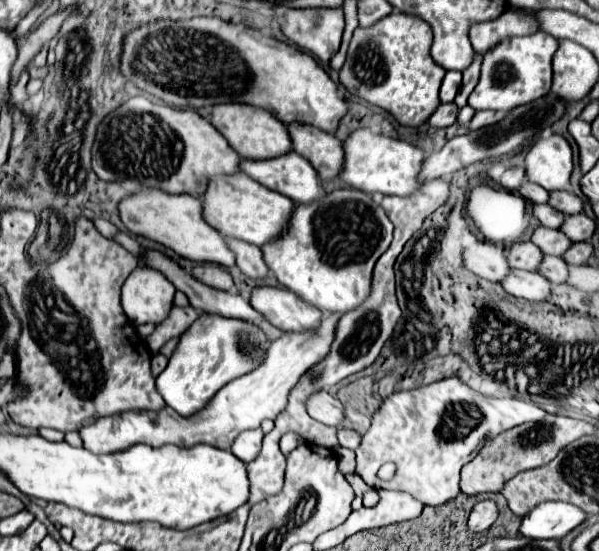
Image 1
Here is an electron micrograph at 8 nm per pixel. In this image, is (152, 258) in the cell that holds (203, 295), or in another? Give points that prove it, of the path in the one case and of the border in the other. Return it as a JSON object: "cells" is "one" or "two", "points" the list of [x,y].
{"cells":"one","points":[[198,289]]}

